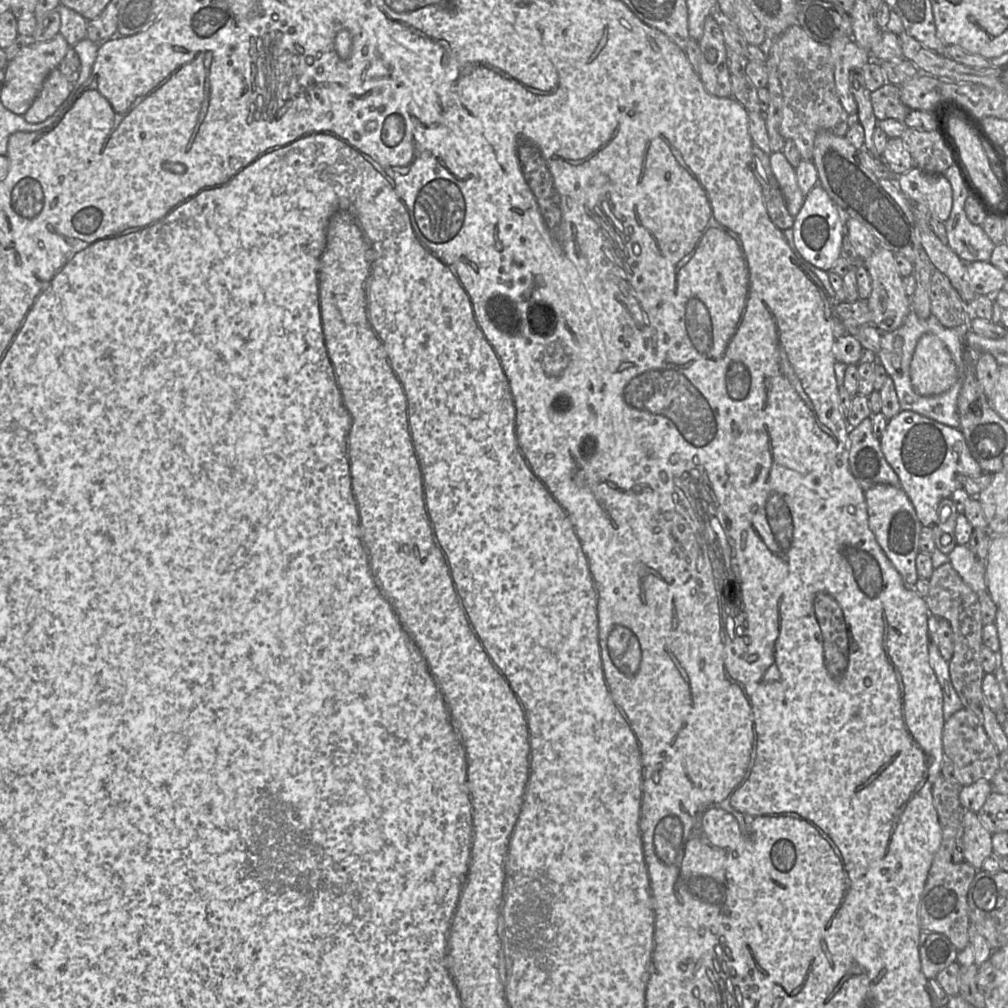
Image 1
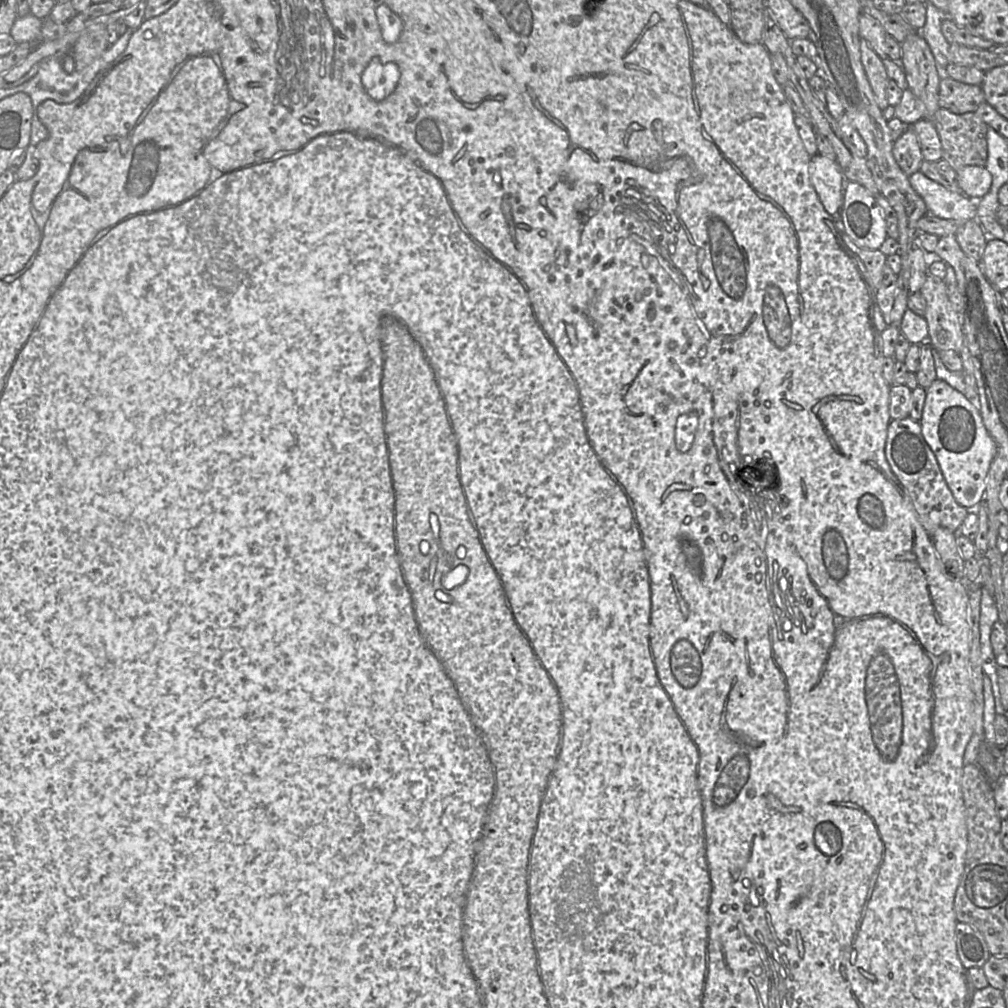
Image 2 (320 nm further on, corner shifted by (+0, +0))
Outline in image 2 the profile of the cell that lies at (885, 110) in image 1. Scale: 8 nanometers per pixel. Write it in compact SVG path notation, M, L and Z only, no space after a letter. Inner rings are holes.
M943 76L939 86L939 106L955 114L975 112L985 103L984 92L979 85L965 84Z

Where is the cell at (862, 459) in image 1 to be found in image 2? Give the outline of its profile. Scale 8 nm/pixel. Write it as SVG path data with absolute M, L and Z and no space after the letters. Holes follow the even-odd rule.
M909 417L891 420L887 428L885 457L925 532L929 534L936 529L955 532L970 511L954 499L937 459L922 435L919 421Z

